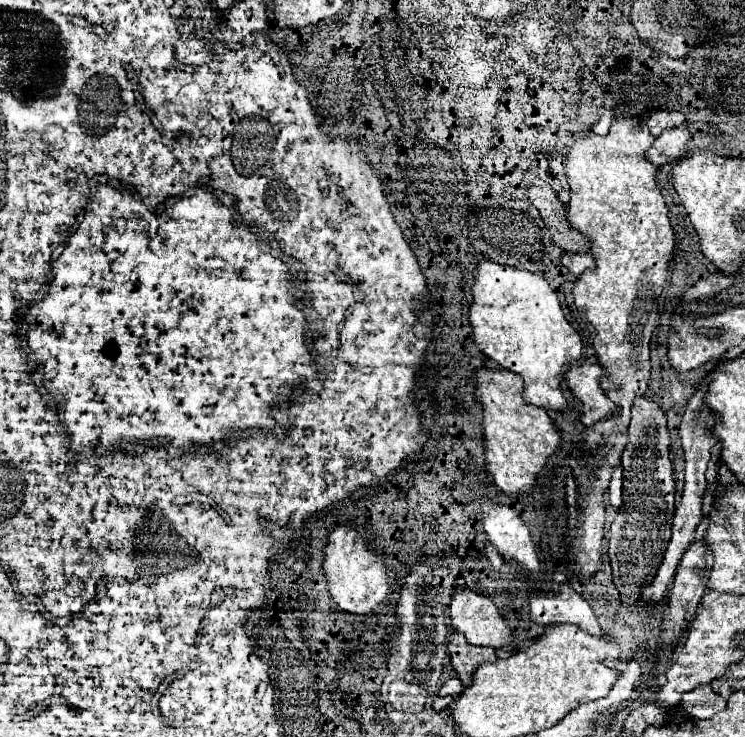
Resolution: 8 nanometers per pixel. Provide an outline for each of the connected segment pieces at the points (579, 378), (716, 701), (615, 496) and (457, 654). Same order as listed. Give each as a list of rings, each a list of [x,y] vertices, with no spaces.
[[[598,364],[592,366],[572,366],[564,374],[564,382],[570,394],[580,402],[582,412],[578,414],[584,426],[592,426],[600,418],[614,412],[616,404],[602,392],[600,378],[604,376],[604,368]]]
[[[701,684],[696,686],[696,690],[686,692],[682,696],[682,706],[688,710],[688,714],[692,714],[696,718],[710,718],[716,712],[724,710],[726,700],[722,696],[714,694],[710,684]]]
[[[617,466],[612,474],[612,480],[610,480],[610,488],[608,488],[608,494],[610,494],[610,504],[614,508],[618,508],[620,504],[623,504],[622,493],[623,493],[623,467]]]
[[[454,632],[450,636],[450,640],[448,640],[448,652],[450,652],[452,666],[454,666],[458,678],[462,680],[464,686],[468,686],[472,682],[472,676],[474,676],[474,672],[476,672],[476,668],[480,664],[496,660],[492,648],[472,646],[472,644],[466,642],[464,634],[460,634],[460,632]]]

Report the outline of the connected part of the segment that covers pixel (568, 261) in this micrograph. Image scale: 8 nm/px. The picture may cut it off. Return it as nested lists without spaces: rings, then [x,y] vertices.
[[[578,252],[578,254],[564,254],[564,256],[560,258],[560,262],[562,262],[574,276],[578,276],[578,274],[582,274],[584,270],[588,270],[588,268],[594,266],[592,256],[590,256],[590,254],[584,254],[584,252]]]

